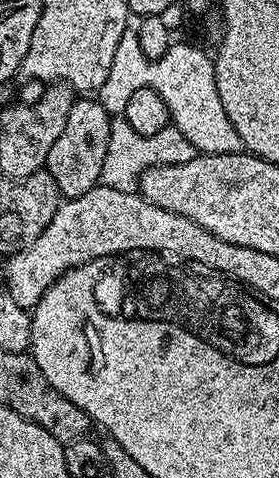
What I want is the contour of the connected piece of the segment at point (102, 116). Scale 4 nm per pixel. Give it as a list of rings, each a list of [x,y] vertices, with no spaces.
[[[76,99],[75,105],[69,110],[69,119],[65,121],[65,130],[61,130],[57,142],[53,142],[53,150],[49,150],[45,165],[45,171],[53,174],[53,182],[57,182],[60,197],[69,200],[81,198],[81,194],[89,194],[89,190],[102,181],[112,119],[112,113],[107,112],[98,99]]]

